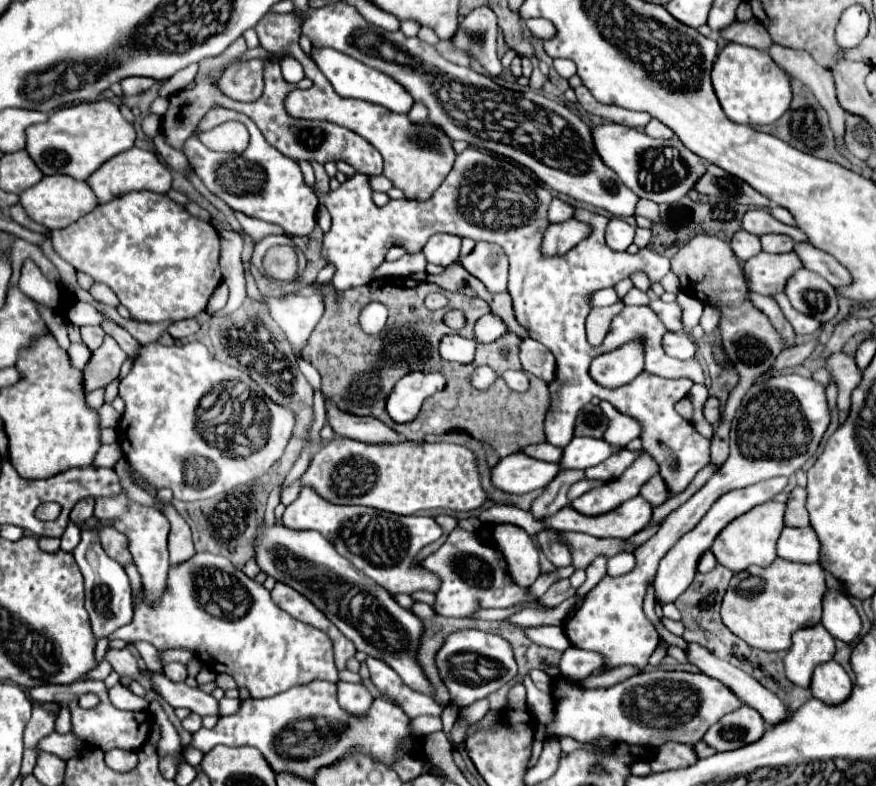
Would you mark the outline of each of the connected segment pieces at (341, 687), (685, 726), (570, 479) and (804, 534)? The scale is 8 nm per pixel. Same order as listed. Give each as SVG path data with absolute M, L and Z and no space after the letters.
M338 682L338 702L342 710L354 714L354 716L366 716L366 710L372 706L374 698L368 692L364 684L348 684L348 682Z
M652 670L652 672L640 672L620 684L614 684L610 688L598 688L598 690L582 690L574 682L566 678L556 678L552 682L552 694L556 700L556 718L546 728L548 736L572 736L580 742L596 742L596 740L610 740L610 742L626 742L636 744L644 748L660 746L668 740L680 742L680 744L694 744L702 740L704 732L718 722L724 714L738 710L744 702L720 680L710 678L702 672L664 672L664 670Z
M560 470L558 476L532 502L530 512L534 514L534 518L552 516L552 512L558 512L562 506L568 506L570 500L566 498L566 492L576 480L582 480L582 478L584 478L582 470Z
M784 528L778 538L778 556L792 562L818 562L820 542L812 528Z

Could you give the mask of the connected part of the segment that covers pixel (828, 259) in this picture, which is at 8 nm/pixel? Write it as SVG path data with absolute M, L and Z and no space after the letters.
M796 242L794 254L800 258L804 268L824 276L832 286L844 286L850 282L850 274L844 270L844 266L840 266L840 262L836 262L830 254L810 246L808 242Z

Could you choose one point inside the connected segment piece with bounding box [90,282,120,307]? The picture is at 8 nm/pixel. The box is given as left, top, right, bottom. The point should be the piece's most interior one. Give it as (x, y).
(101, 292)

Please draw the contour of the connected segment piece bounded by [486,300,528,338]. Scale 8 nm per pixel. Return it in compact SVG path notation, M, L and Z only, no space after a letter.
M486 300L486 302L490 306L490 310L492 310L492 314L496 314L496 316L502 318L502 322L508 328L508 332L518 334L520 338L526 338L528 336L528 332L524 328L520 328L520 324L516 322L516 318L512 314L512 302L510 300Z

